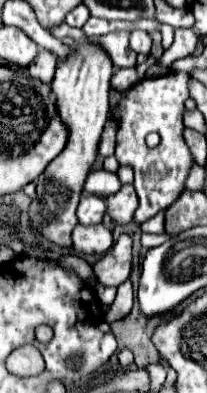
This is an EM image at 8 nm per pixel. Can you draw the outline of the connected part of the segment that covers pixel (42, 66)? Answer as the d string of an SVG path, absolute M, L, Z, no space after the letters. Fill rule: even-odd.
M42 49L36 56L36 61L32 61L32 65L28 65L28 73L32 77L38 77L40 81L52 81L54 65L56 65L56 55Z

